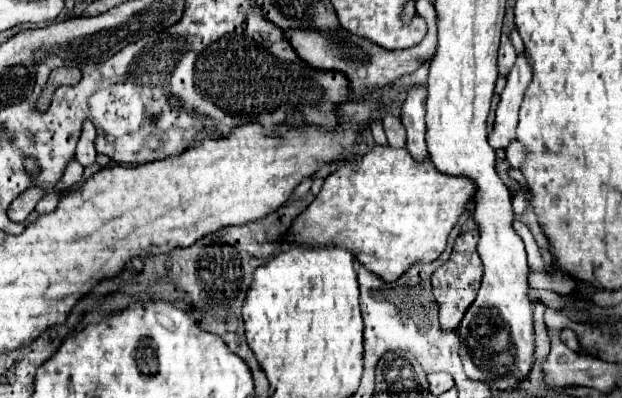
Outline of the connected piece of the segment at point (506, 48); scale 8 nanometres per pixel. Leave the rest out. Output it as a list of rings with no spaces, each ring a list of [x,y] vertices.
[[[502,36],[500,50],[498,50],[498,74],[500,76],[508,76],[508,70],[512,70],[514,62],[516,62],[514,46],[512,46],[512,42],[510,42],[508,36]]]

